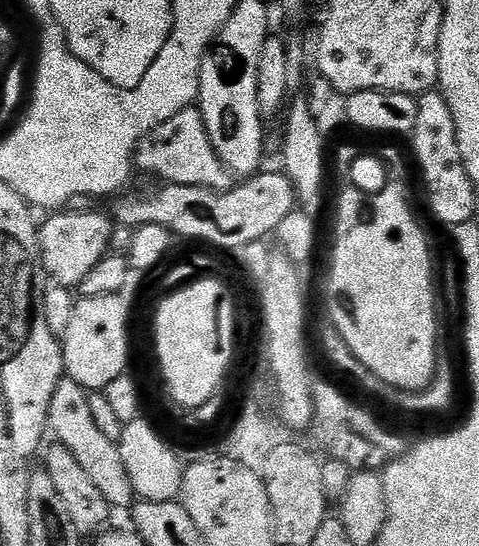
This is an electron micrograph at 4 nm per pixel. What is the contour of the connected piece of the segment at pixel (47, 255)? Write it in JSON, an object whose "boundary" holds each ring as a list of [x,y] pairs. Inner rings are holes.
{"boundary":[[[69,211],[51,214],[54,216],[46,224],[41,224],[38,244],[42,250],[42,264],[46,267],[47,276],[53,282],[63,283],[65,287],[74,289],[111,250],[112,219],[109,214],[97,215],[94,211]]]}

